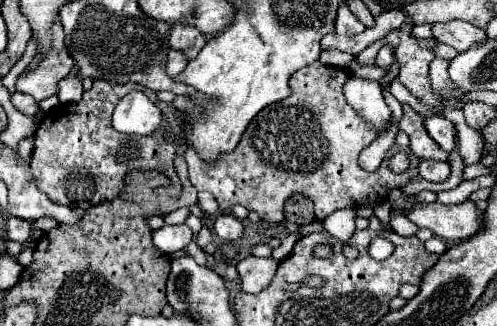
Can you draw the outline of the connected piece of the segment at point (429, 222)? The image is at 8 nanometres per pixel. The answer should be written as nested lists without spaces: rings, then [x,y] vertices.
[[[471,200],[451,206],[439,202],[417,204],[413,210],[407,210],[405,216],[419,228],[433,230],[435,236],[443,240],[465,240],[479,232],[481,226],[481,214]]]

